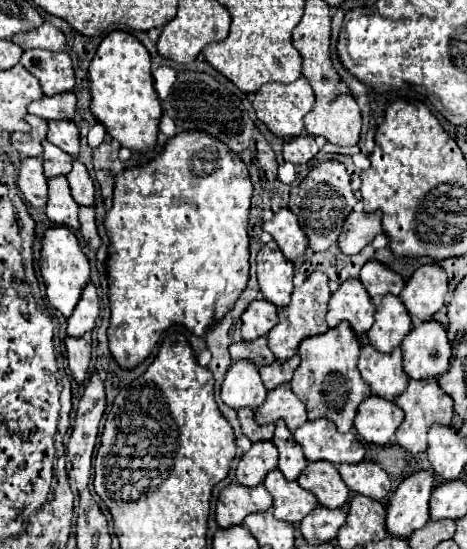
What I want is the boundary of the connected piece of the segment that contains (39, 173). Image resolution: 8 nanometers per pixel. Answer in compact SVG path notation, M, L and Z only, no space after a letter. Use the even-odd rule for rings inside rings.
M24 158L20 166L18 186L24 194L24 198L36 208L44 210L44 204L48 200L48 178L44 176L44 162L42 158Z

